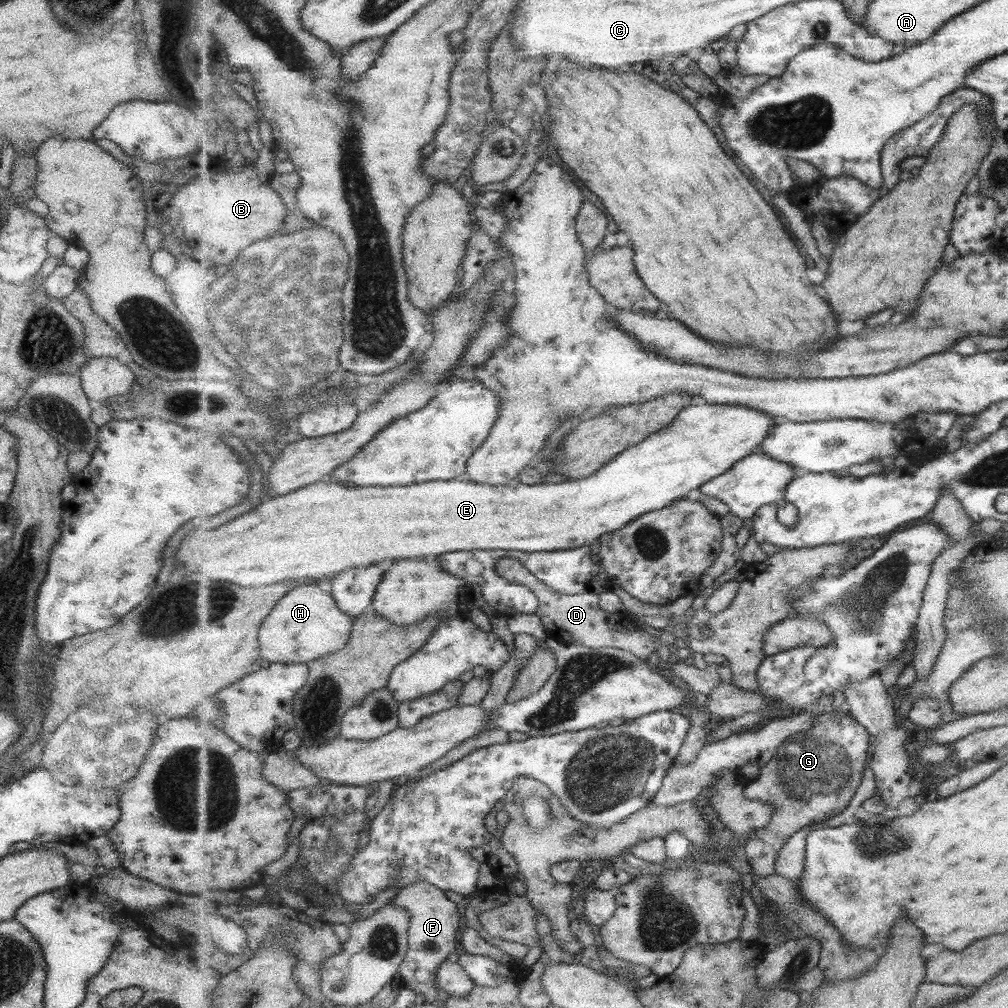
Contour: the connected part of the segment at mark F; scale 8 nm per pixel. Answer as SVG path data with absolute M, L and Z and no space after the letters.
M425 880L403 887L389 903L404 908L411 915L409 925L409 952L401 965L399 978L404 988L418 992L424 1002L440 1002L444 993L437 989L437 969L447 961L447 956L457 952L457 930L463 916L457 911L457 903L447 898L444 890Z

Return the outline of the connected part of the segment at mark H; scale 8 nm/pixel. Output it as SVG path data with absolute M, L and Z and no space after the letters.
M317 586L295 588L293 592L289 592L275 605L275 610L271 612L269 620L265 620L265 624L261 626L260 656L263 656L270 663L308 664L309 661L320 659L331 653L337 653L345 648L354 633L355 620L357 620L357 617L351 616L339 608L330 590L324 591Z

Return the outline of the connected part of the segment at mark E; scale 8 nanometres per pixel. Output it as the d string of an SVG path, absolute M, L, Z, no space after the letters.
M699 402L689 405L680 410L677 418L662 428L659 432L649 435L647 439L642 440L639 444L620 452L615 458L612 458L608 464L604 464L595 474L584 479L566 480L560 483L539 483L530 485L521 481L516 481L509 485L492 485L481 484L477 481L469 480L443 480L435 479L428 483L412 484L409 486L393 487L374 487L374 486L357 486L335 483L333 481L323 480L320 483L313 483L306 487L294 490L283 496L269 497L263 499L257 508L251 509L251 512L243 514L243 518L235 518L231 520L225 528L217 528L211 532L193 532L193 536L185 536L183 544L179 542L179 548L175 550L175 562L171 562L172 568L183 568L185 572L195 572L201 576L211 576L213 580L227 580L233 584L245 584L245 586L265 586L265 584L275 584L275 582L283 582L283 580L297 580L297 578L317 578L321 580L327 577L333 579L336 575L349 571L353 568L367 568L372 565L379 565L380 562L389 559L433 559L440 555L445 555L447 552L457 551L473 551L473 550L497 550L504 551L521 550L525 552L543 552L543 551L561 551L573 548L581 548L582 546L591 546L595 544L600 537L620 530L626 524L632 522L646 512L653 510L661 510L668 507L670 503L676 502L681 498L685 499L687 494L695 488L700 488L703 484L716 479L718 476L724 475L731 467L739 463L746 456L757 451L758 446L768 437L769 431L776 427L779 420L766 412L753 410L746 406L737 406L730 404L709 404L707 402Z

